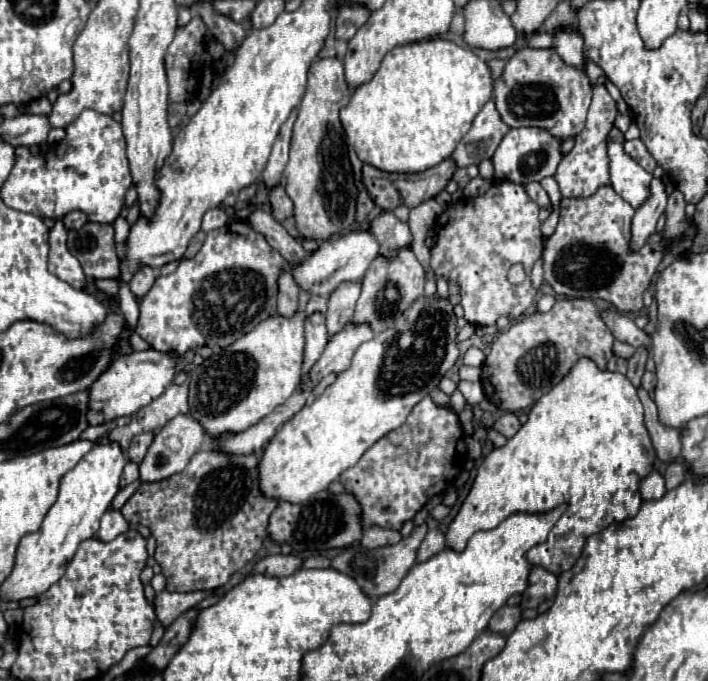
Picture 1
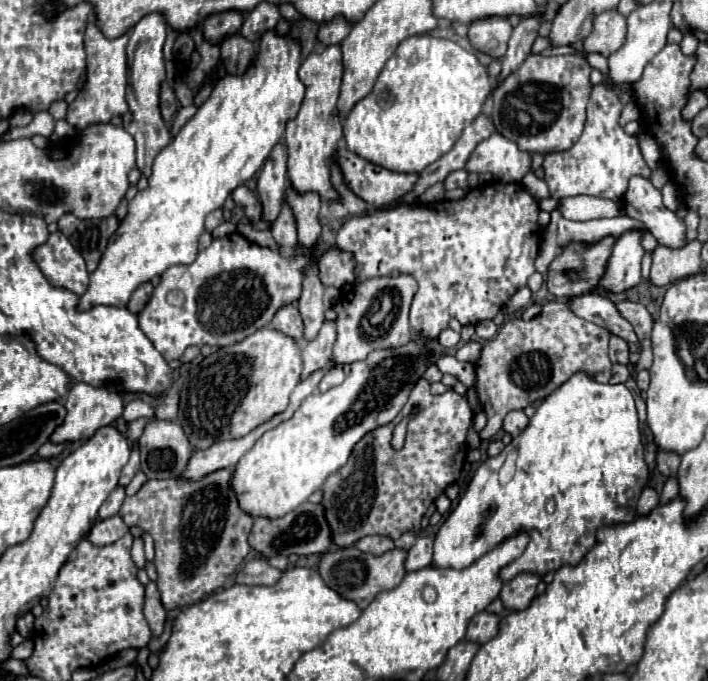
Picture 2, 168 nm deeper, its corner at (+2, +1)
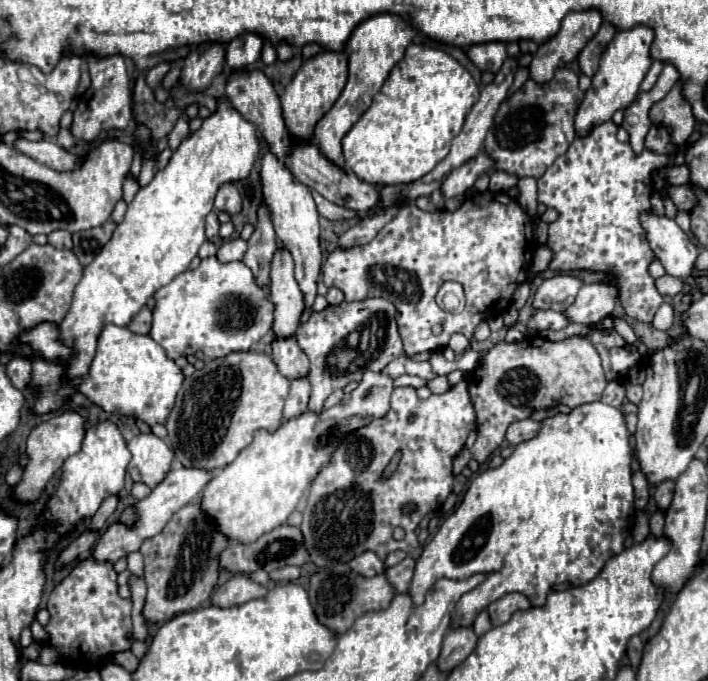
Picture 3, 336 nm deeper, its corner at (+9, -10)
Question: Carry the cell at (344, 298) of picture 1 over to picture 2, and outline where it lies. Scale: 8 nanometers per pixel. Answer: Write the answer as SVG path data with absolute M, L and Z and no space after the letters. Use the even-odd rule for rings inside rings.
M329 308L329 310L325 312L323 328L321 328L319 334L315 336L315 340L307 342L307 344L303 346L303 350L301 350L301 356L303 356L303 374L301 374L301 380L303 380L303 376L311 376L311 372L323 368L323 364L327 364L327 362L331 360L331 350L333 350L335 336L337 336L337 332L335 332L335 312Z

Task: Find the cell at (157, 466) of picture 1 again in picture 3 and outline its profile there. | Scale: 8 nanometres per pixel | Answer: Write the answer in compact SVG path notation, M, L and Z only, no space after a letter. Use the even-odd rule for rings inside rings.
M138 433L130 439L128 449L132 453L128 465L130 477L148 485L150 489L160 485L172 467L172 447L154 433Z

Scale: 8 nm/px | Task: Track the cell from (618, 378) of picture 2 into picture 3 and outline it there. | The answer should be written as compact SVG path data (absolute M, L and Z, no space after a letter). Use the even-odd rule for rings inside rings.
M610 381L604 389L602 401L608 403L608 405L614 405L614 407L622 407L622 403L624 403L624 385L620 381Z

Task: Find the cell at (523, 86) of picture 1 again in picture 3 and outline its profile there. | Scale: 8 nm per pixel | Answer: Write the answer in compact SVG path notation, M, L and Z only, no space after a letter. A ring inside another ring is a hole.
M568 67L556 69L554 77L546 83L528 79L498 107L494 125L484 141L484 149L492 155L492 159L496 159L498 169L516 173L518 177L538 179L560 155L568 151L572 139L576 137L574 117L582 99L584 93L578 87L578 75Z

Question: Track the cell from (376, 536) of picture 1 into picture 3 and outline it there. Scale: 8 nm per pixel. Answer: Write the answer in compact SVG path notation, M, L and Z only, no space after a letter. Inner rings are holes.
M364 551L362 555L354 557L354 559L350 561L350 567L352 567L356 573L364 575L364 577L372 577L372 575L378 575L378 573L384 571L384 563L382 563L380 557L378 557L376 553L372 553L372 551Z

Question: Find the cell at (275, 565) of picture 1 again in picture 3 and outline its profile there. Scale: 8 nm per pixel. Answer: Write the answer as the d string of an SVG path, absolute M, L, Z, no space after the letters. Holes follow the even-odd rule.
M236 575L214 591L212 603L218 607L232 607L232 605L240 605L240 603L246 603L252 599L260 599L266 593L268 593L268 589L264 585L252 581L248 575Z

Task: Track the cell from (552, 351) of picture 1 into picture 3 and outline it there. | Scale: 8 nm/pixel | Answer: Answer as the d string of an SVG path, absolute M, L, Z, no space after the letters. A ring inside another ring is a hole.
M528 337L522 341L500 341L486 355L468 377L470 399L476 409L478 439L472 447L472 457L478 463L488 461L494 449L504 441L510 423L528 419L534 409L552 409L556 405L578 407L582 403L600 401L606 387L606 375L600 355L588 337L566 337L562 341L548 341Z

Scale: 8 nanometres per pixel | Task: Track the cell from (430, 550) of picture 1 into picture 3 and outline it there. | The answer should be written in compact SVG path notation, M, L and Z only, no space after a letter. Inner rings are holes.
M406 557L404 561L400 561L394 567L388 567L384 573L388 575L388 581L394 587L394 593L402 593L408 591L410 583L412 583L412 575L414 575L414 565L416 561L412 557Z

